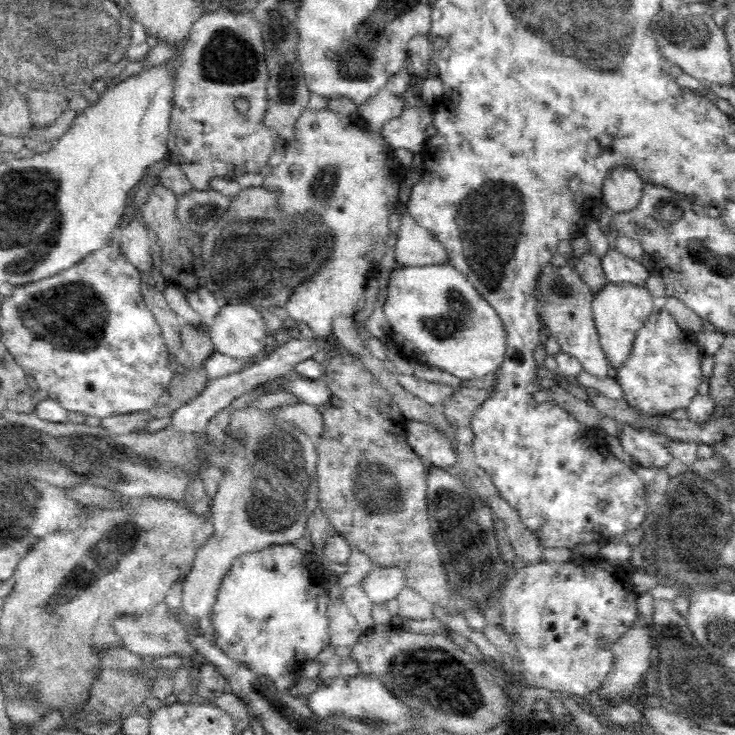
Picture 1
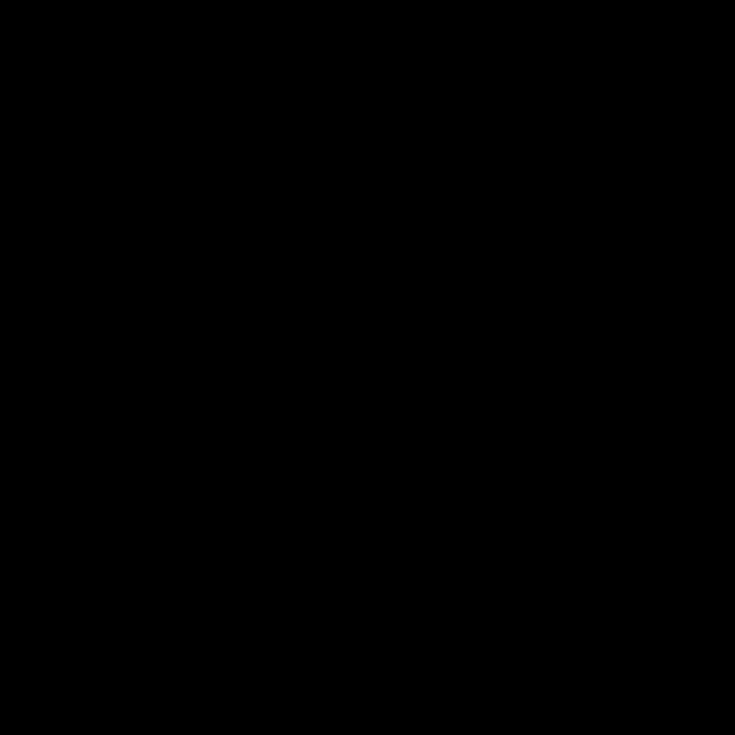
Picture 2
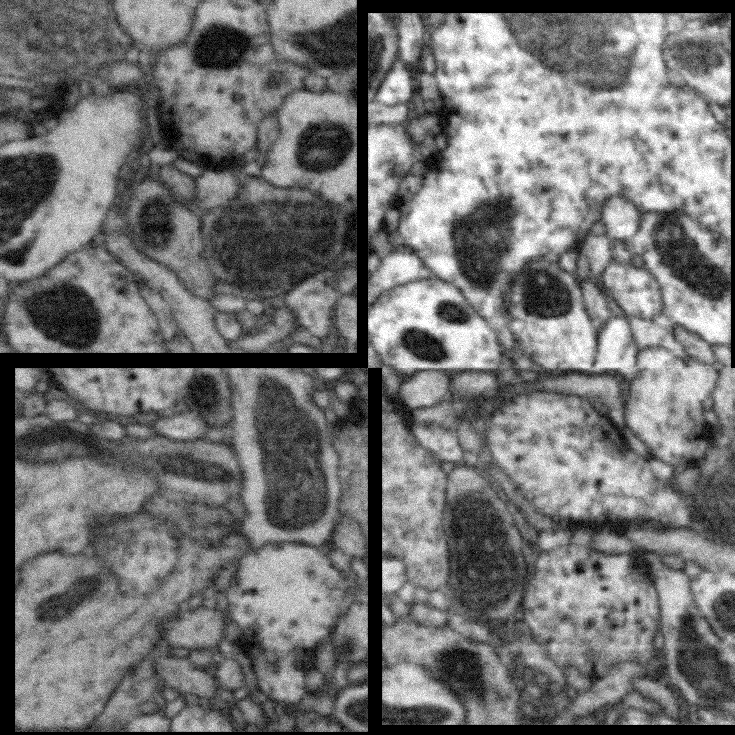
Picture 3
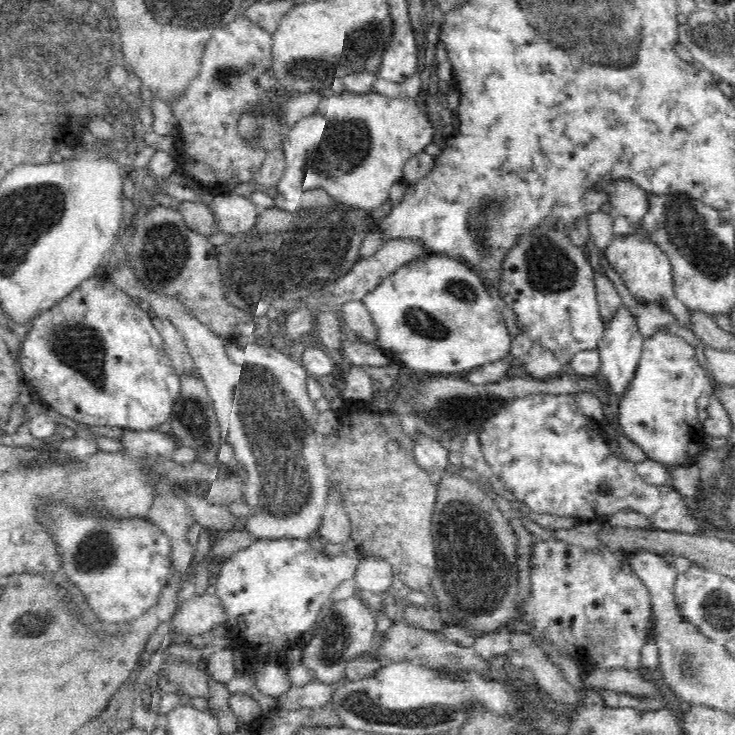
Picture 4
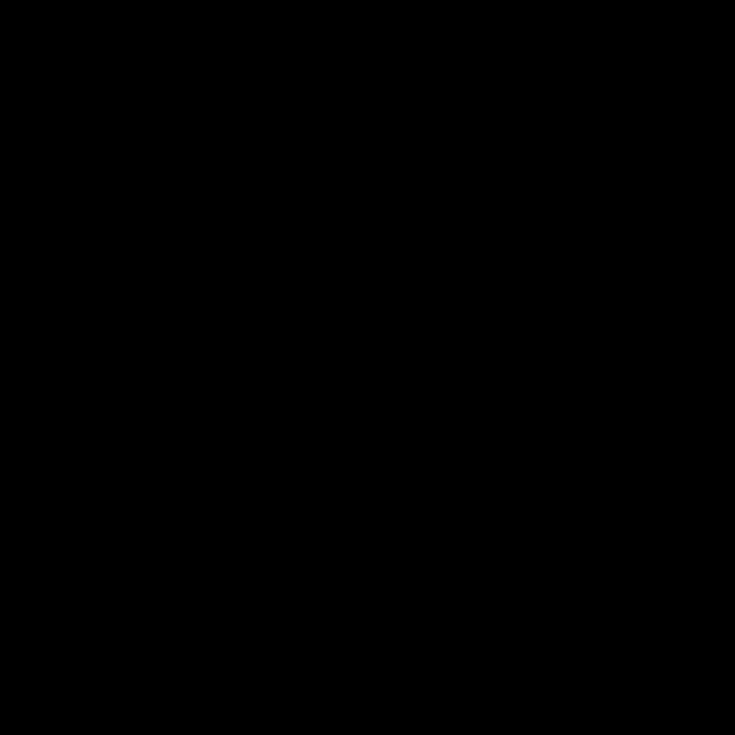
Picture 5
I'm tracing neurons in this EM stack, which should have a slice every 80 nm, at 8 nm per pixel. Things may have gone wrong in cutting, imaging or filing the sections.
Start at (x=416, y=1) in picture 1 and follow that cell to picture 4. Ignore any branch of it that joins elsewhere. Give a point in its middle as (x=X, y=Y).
(x=335, y=48)

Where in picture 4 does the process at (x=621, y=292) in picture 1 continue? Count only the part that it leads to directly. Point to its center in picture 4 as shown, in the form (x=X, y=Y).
(x=622, y=349)

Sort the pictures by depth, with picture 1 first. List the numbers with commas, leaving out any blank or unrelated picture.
1, 3, 4

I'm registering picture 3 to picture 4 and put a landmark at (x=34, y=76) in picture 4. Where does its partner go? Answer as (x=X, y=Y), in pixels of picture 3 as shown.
(x=26, y=50)

